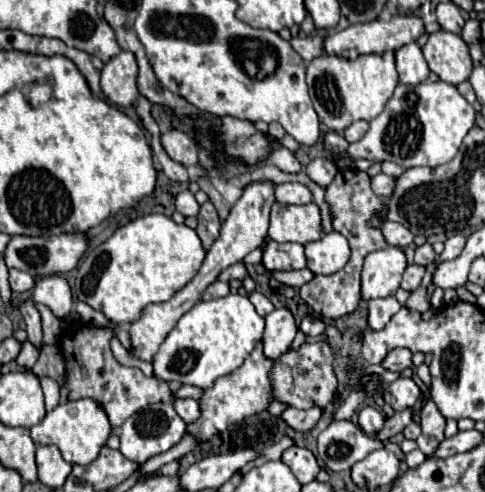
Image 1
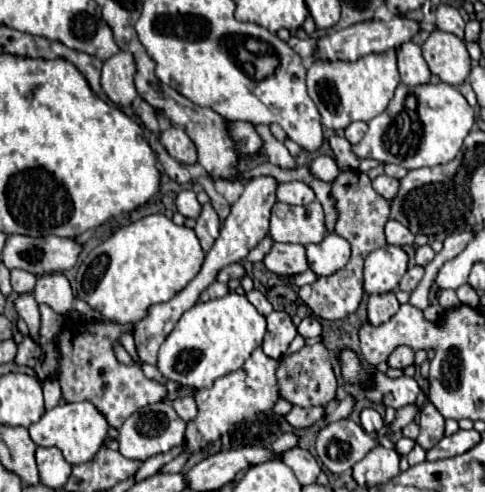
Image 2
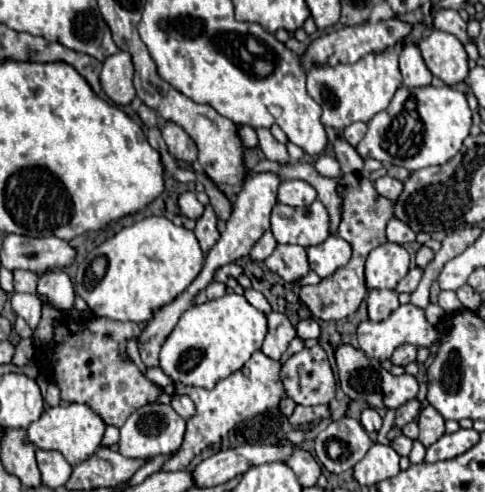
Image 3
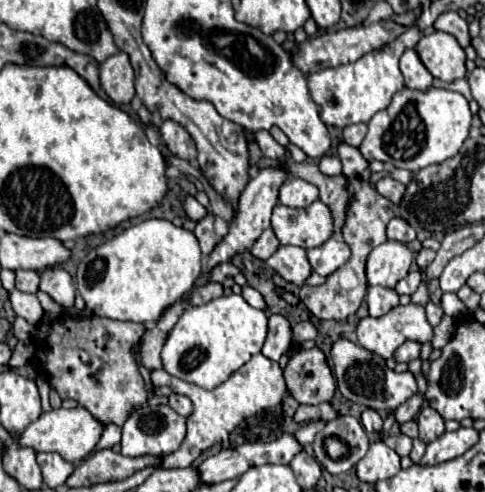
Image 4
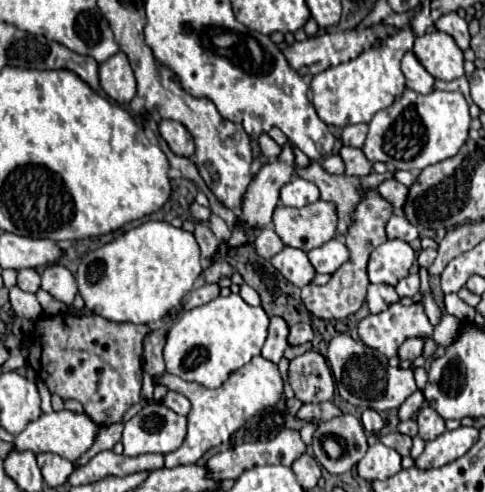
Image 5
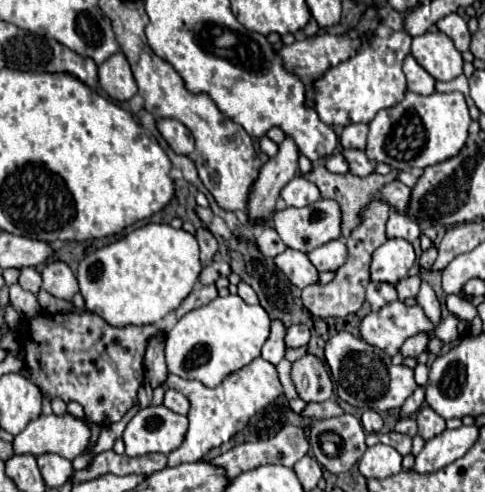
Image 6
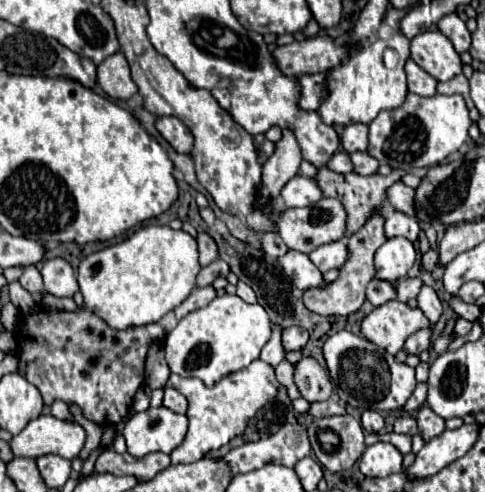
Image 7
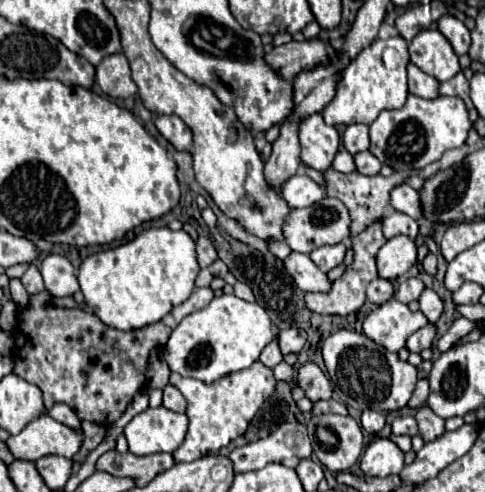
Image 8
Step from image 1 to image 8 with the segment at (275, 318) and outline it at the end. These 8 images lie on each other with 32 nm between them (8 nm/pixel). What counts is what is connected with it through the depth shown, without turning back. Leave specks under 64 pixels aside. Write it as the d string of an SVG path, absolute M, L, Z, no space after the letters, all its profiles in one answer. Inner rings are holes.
M274 334L274 338L272 338L272 342L270 344L266 344L264 346L264 352L260 354L260 360L268 366L268 368L274 368L276 364L280 364L282 362L282 352L280 352L280 346L278 346L278 340L276 340L276 336L278 334Z

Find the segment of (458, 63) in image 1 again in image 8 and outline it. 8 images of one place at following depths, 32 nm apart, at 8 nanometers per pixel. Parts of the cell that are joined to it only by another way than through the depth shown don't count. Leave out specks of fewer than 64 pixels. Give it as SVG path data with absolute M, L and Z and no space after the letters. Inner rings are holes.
M424 30L414 36L410 42L410 60L440 82L450 80L462 70L452 44L438 30Z

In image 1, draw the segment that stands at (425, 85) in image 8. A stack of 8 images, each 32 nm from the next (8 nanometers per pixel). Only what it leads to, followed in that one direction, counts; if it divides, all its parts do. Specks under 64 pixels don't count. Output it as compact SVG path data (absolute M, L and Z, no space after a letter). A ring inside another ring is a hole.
M416 42L396 50L396 70L402 84L420 84L428 78L428 64Z

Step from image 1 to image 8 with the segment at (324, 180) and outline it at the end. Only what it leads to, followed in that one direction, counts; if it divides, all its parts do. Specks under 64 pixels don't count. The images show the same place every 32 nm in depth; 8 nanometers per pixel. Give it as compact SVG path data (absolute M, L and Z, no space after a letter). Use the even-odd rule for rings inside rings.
M340 148L340 150L338 150L336 160L332 160L332 170L344 172L344 174L350 174L350 172L356 170L354 158L352 158L352 154L350 154L346 148Z

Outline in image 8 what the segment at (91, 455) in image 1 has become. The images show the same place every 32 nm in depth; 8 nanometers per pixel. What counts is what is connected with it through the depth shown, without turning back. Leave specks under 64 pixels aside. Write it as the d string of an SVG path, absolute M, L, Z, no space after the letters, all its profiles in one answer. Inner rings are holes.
M42 414L32 420L20 434L10 436L6 444L14 458L36 462L48 454L72 458L80 450L82 440L82 430L68 428L58 420L52 420L52 416Z

